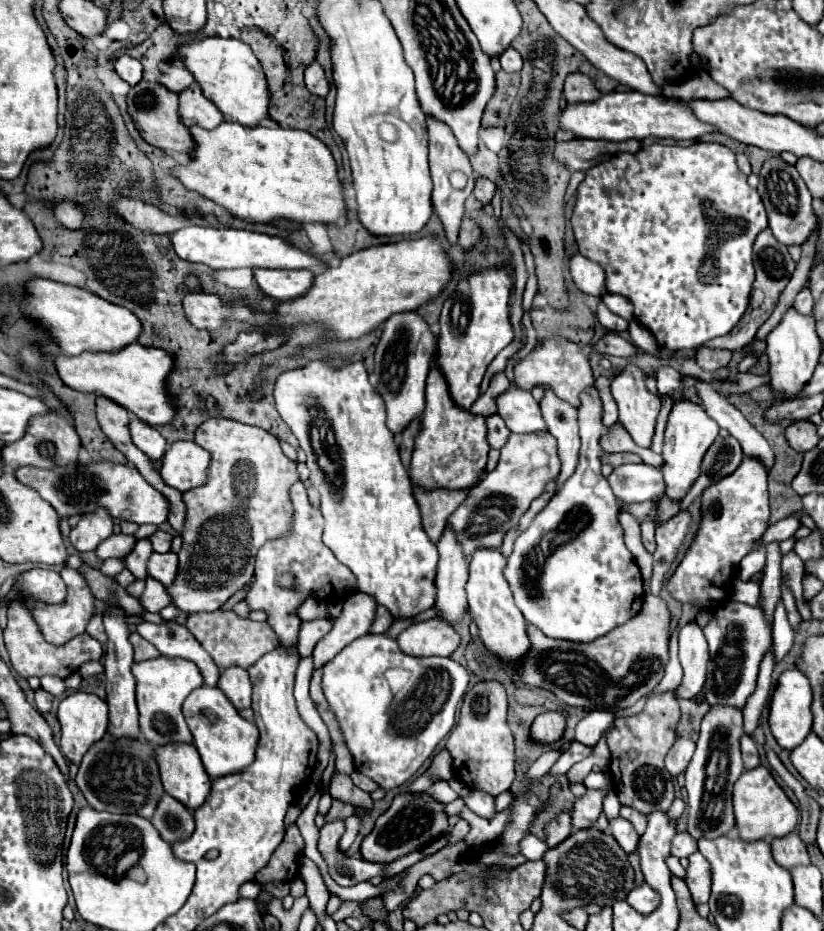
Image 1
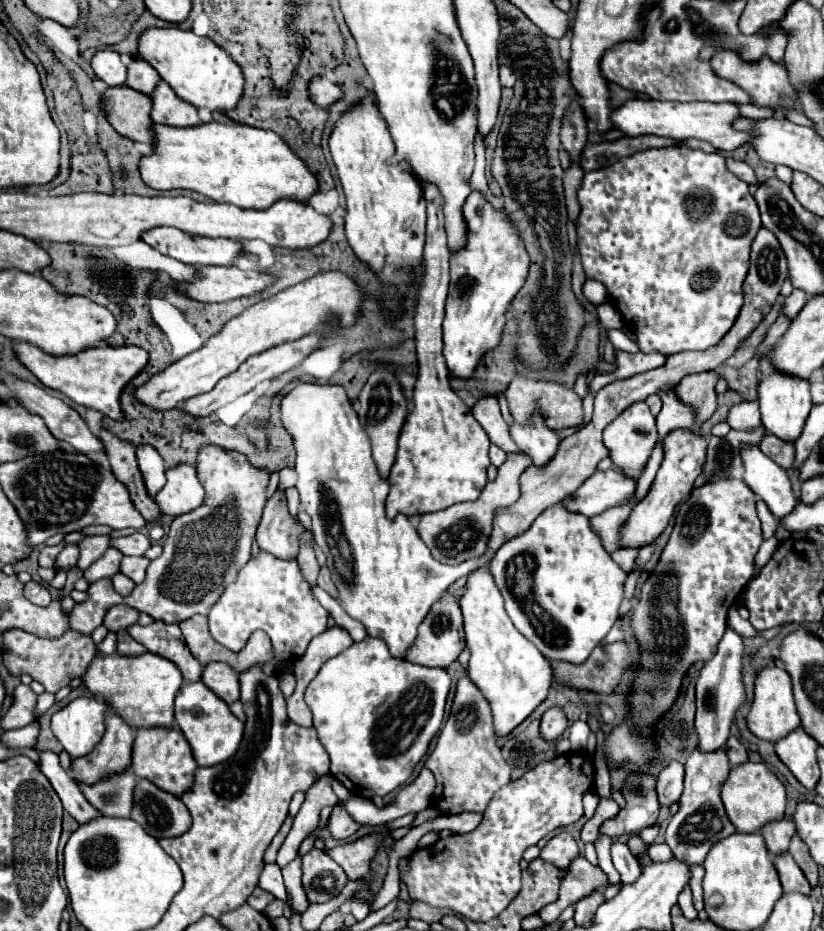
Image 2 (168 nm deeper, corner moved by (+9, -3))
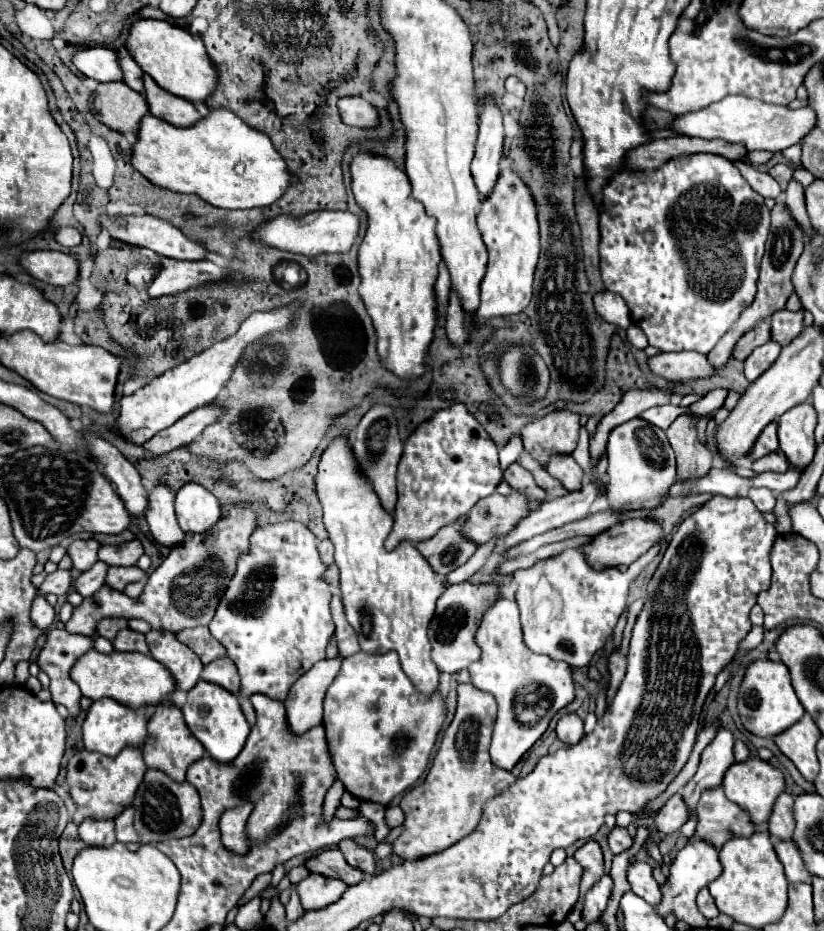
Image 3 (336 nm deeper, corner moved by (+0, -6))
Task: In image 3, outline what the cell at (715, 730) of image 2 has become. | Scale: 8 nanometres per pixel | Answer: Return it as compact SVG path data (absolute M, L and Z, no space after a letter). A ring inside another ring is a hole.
M724 726L718 728L718 734L714 738L714 742L702 752L702 760L698 766L698 772L694 774L694 778L680 790L684 804L688 808L690 818L696 816L696 806L700 796L706 790L718 788L722 784L722 776L726 774L728 766L734 764L734 754L732 754L732 746L734 746L734 736L730 730L726 730Z

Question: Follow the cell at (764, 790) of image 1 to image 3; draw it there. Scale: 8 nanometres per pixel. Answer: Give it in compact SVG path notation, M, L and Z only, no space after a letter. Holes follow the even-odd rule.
M748 758L744 762L734 762L724 774L722 788L724 788L724 794L730 802L738 804L742 810L748 810L748 814L752 816L756 826L762 826L768 820L776 798L786 790L782 772L760 758Z

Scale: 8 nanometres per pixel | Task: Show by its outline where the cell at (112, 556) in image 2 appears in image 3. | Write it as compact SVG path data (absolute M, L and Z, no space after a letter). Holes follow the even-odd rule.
M96 562L90 570L82 572L74 584L76 584L76 592L82 596L82 598L88 598L92 596L94 592L98 592L102 586L104 586L104 574L106 574L108 566L104 566L104 562Z

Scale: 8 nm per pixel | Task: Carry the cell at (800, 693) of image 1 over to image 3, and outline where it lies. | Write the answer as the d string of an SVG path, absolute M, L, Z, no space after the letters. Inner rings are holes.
M754 660L744 674L738 692L738 714L744 728L756 736L774 736L790 728L804 714L804 708L790 684L790 672L782 662Z

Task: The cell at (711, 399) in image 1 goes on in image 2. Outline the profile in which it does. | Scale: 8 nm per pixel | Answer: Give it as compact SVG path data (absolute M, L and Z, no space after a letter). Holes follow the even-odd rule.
M751 443L741 445L741 459L745 469L743 481L749 485L749 489L755 491L755 495L763 499L779 519L789 515L797 501L785 469L781 469L773 459L763 455L757 445Z

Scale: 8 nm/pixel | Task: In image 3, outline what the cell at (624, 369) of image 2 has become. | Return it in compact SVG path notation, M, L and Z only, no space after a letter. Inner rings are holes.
M662 352L650 358L650 370L668 380L692 380L692 378L710 378L716 368L708 362L704 354L696 352Z

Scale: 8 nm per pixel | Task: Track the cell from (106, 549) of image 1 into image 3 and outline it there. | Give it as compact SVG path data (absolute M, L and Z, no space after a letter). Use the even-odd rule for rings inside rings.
M74 540L68 546L68 556L72 558L72 568L78 572L88 570L96 562L96 552L100 544L96 540Z

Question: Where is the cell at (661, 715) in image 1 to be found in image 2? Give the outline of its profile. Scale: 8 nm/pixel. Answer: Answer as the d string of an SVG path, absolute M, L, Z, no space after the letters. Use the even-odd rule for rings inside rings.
M649 773L627 775L621 787L625 807L621 807L611 821L607 819L601 825L601 831L609 837L619 837L619 835L631 835L649 825L655 825L659 817L659 799L657 799L655 783L657 783L657 777Z

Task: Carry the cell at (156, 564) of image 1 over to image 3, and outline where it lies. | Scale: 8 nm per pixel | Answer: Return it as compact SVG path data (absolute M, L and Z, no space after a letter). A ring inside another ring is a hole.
M132 566L132 568L108 568L106 572L106 586L124 592L126 584L142 580L144 578L144 570Z

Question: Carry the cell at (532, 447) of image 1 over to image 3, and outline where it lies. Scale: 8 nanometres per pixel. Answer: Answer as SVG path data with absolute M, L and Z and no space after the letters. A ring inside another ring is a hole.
M460 518L460 522L454 522L452 526L446 526L444 530L440 530L440 534L414 544L416 550L428 560L432 570L440 576L450 574L476 552L476 544L468 542L462 536L462 524L464 518Z

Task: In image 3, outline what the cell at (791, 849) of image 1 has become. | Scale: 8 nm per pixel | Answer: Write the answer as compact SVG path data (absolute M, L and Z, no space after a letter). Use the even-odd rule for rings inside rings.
M782 792L780 798L774 802L772 814L768 818L768 832L772 840L790 840L792 838L792 832L794 832L792 804L794 804L794 798L788 792Z

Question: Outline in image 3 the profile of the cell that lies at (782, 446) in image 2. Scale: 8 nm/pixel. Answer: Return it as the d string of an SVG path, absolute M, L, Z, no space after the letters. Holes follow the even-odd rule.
M778 450L778 452L772 452L772 454L756 460L752 464L752 470L756 474L762 474L762 472L786 472L788 470L788 464L786 464L784 454Z

